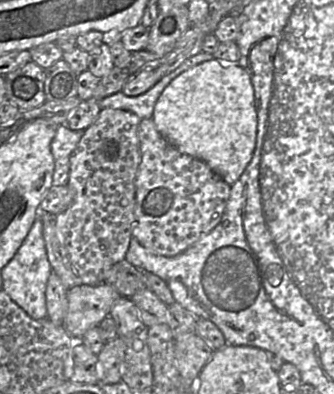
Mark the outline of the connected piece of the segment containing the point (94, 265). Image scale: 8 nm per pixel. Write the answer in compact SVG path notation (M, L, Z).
M102 109L71 155L67 185L74 197L69 208L55 217L55 224L80 284L103 284L107 272L126 258L133 237L136 176L141 161L140 121L127 110Z

